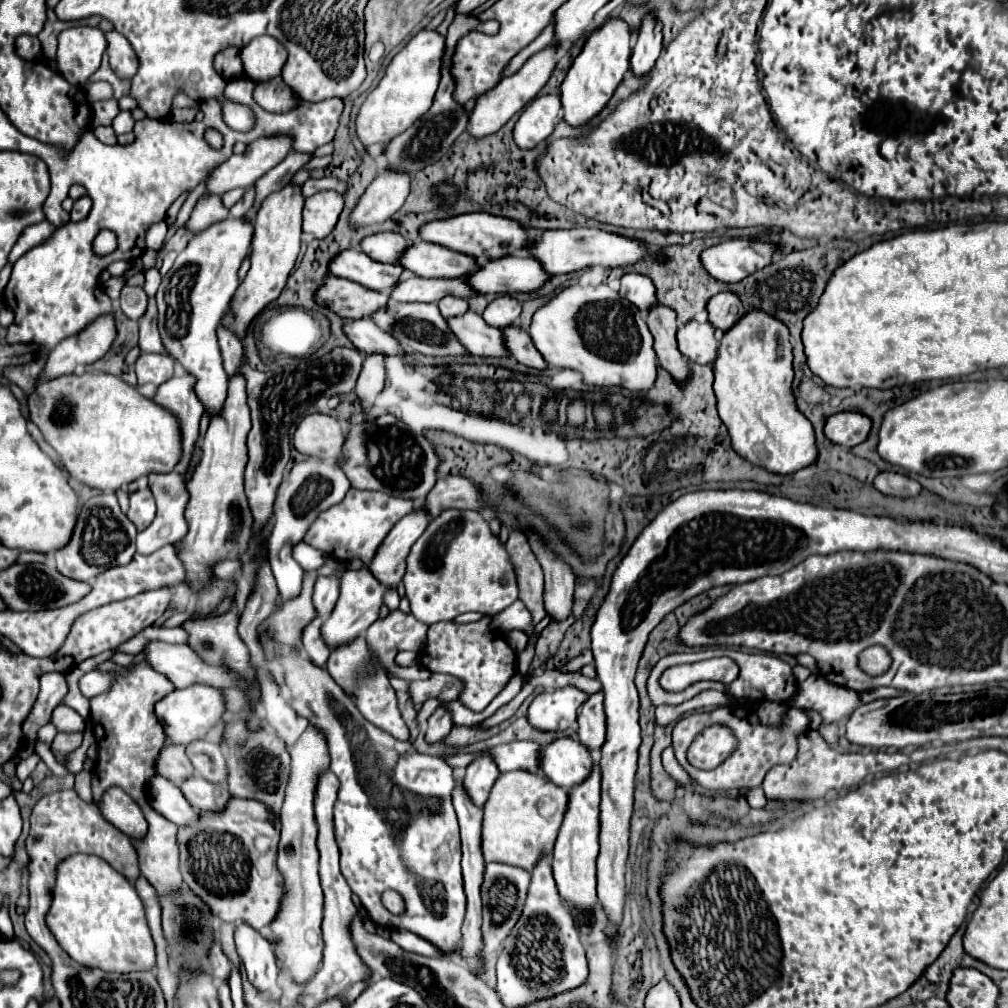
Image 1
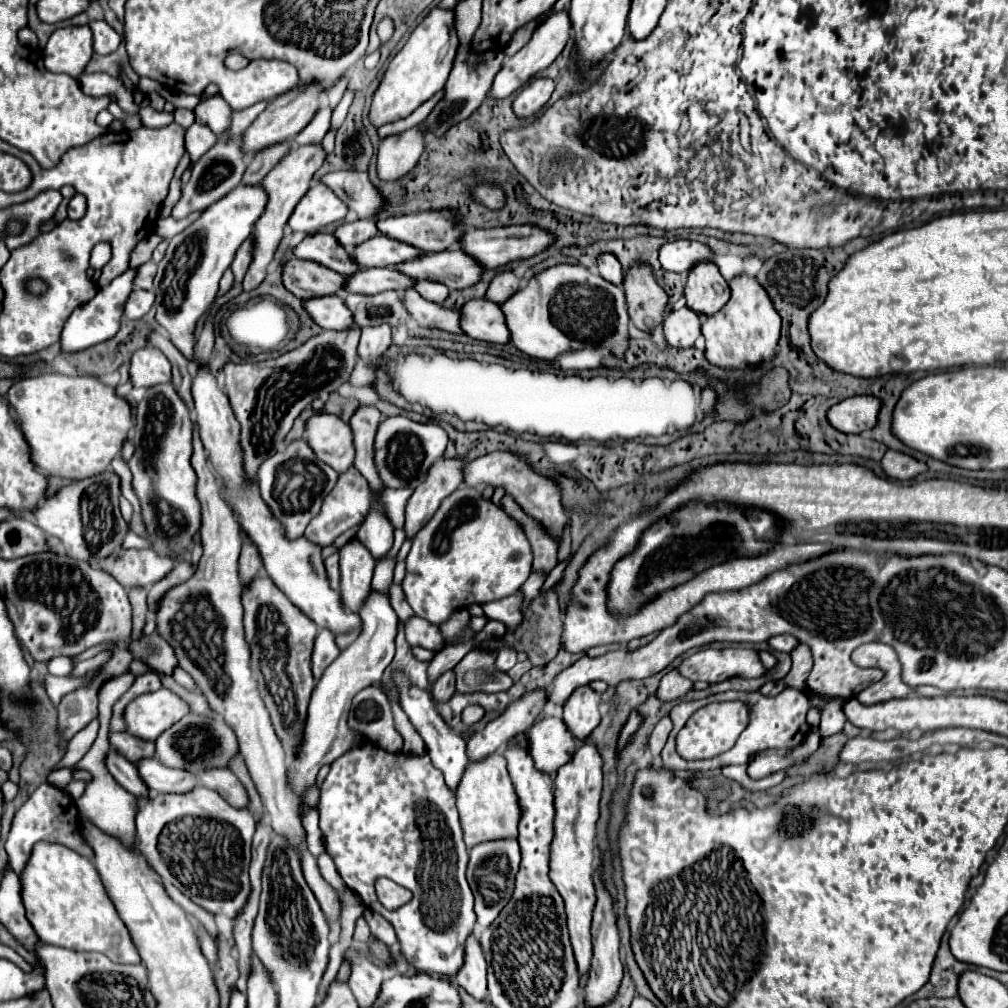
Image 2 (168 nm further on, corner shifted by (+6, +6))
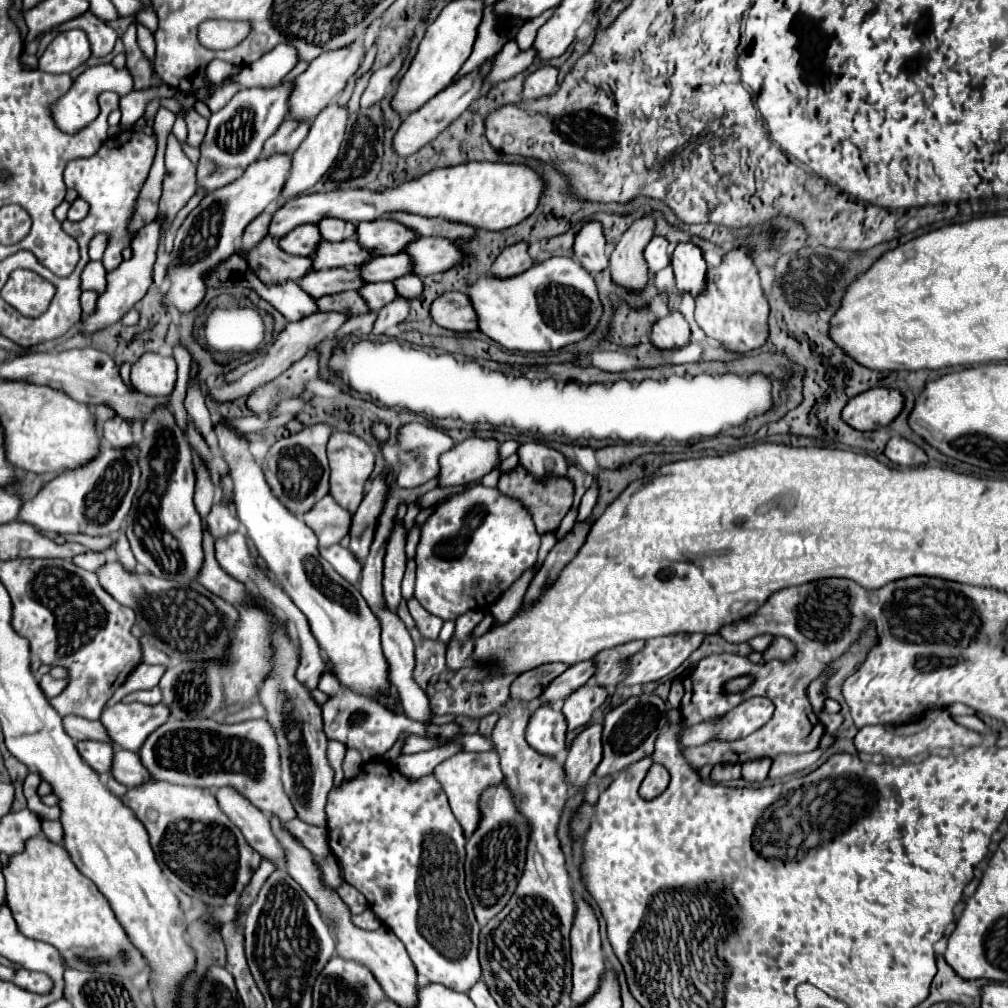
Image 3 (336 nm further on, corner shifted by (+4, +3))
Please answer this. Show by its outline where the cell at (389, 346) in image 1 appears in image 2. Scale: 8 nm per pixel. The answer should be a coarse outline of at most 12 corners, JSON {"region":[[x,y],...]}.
{"region":[[340,295],[306,299],[302,307],[322,329],[354,325]]}

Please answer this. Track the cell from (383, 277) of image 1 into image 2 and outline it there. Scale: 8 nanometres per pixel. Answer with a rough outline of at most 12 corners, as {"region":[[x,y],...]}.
{"region":[[332,233],[306,235],[292,251],[342,275],[358,271]]}

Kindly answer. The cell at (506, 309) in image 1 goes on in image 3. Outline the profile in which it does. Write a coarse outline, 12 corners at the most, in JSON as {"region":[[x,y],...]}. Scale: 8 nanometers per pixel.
{"region":[[528,244],[506,248],[490,268],[494,278],[512,278],[532,266]]}

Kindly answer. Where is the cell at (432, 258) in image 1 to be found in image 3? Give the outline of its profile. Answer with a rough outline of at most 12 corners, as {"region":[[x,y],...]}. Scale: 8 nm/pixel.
{"region":[[322,240],[314,270],[356,268],[372,260],[356,240]]}

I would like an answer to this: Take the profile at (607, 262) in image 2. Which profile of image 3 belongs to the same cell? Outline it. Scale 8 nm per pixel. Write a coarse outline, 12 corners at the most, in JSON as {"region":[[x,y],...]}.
{"region":[[600,222],[578,232],[574,254],[590,274],[608,268]]}

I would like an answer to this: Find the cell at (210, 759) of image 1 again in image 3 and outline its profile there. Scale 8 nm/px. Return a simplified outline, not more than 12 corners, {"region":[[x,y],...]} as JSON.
{"region":[[232,786],[216,790],[222,812],[260,856],[284,868],[268,816]]}

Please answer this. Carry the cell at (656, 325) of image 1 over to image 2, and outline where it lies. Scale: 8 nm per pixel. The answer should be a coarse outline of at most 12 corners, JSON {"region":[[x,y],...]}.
{"region":[[634,261],[622,281],[630,321],[652,331],[668,303],[652,267]]}

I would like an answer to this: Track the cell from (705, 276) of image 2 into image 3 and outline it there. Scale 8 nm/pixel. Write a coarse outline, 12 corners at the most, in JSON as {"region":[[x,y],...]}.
{"region":[[690,242],[672,252],[676,288],[690,296],[704,292],[708,264]]}

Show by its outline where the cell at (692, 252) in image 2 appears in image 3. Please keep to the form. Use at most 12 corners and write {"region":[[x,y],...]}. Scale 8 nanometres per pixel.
{"region":[[652,236],[644,258],[652,274],[672,264],[666,238]]}

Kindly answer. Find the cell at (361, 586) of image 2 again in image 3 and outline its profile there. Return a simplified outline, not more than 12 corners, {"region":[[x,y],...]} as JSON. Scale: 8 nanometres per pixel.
{"region":[[380,474],[352,516],[350,552],[364,564],[388,482]]}

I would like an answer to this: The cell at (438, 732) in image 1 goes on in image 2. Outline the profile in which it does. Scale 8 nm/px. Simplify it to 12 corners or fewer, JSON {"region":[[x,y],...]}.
{"region":[[454,669],[432,685],[432,699],[446,701],[456,691]]}

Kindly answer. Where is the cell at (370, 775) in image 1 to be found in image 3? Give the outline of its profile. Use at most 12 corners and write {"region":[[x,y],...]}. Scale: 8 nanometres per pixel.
{"region":[[370,760],[328,794],[330,850],[456,992],[480,978],[466,838],[436,776]]}

